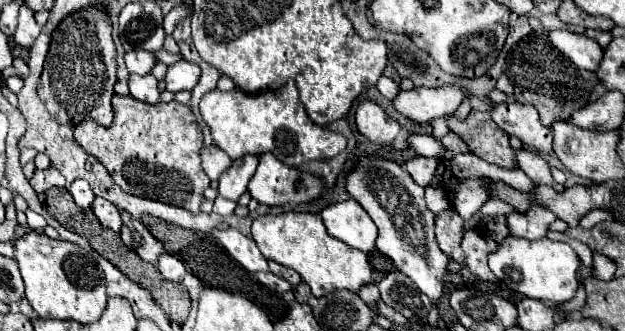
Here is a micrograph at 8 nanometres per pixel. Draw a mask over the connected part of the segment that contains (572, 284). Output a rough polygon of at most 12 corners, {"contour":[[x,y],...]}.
{"contour":[[506,237],[490,271],[524,297],[562,303],[578,287],[568,243]]}

